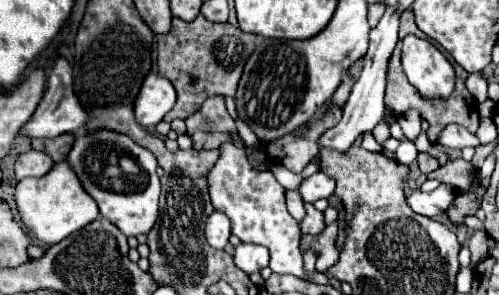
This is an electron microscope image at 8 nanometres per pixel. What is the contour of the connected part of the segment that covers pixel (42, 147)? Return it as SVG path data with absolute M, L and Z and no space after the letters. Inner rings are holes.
M72 133L58 135L54 139L32 139L32 149L42 151L42 153L48 153L56 163L60 163L60 161L66 159L68 149L72 145L72 139L74 139Z

